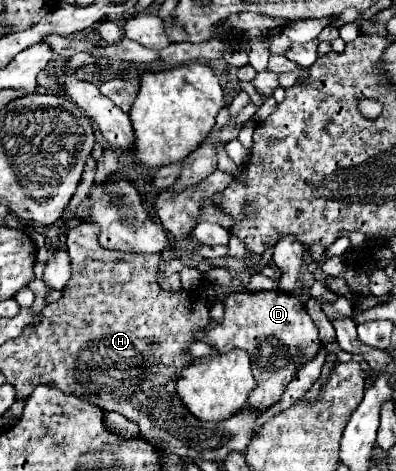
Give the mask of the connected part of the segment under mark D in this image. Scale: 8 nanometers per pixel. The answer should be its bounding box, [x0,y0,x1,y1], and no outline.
[196,290,320,410]

